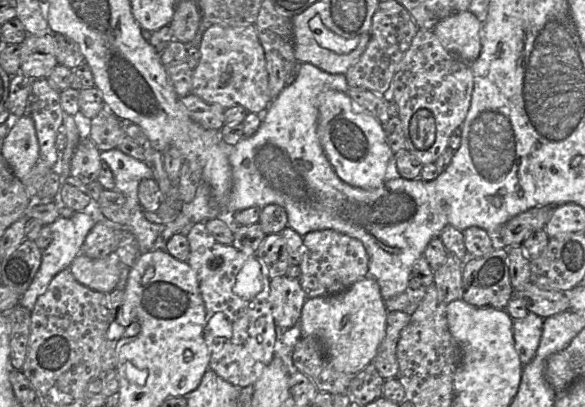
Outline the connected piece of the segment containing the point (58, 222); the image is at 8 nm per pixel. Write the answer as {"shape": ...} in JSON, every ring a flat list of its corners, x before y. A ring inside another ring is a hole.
{"shape":[[93,205,87,211,74,212,71,218,60,216,49,225,52,232,52,240,48,247,42,251,40,267,27,290,21,295,19,304,31,311,37,298,47,289,55,275,64,269,69,269,72,261,81,253,85,238,93,226,99,221,109,221,98,212,98,208,94,207,96,205]]}

